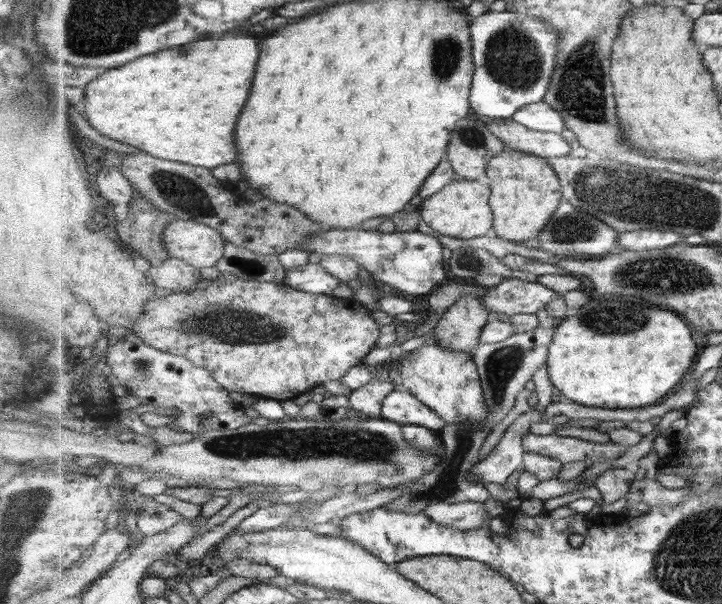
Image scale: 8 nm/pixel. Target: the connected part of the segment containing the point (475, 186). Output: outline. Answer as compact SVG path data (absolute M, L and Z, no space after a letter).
M461 179L443 187L441 192L418 201L418 209L422 220L439 235L453 238L477 238L487 236L487 232L494 228L494 214L489 202L492 193L487 180Z

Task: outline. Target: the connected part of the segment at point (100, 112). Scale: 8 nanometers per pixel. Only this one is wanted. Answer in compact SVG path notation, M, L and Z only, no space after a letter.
M241 34L197 40L181 48L145 56L121 68L109 70L107 74L101 74L83 88L81 92L85 92L87 96L75 96L79 100L79 122L81 125L89 124L105 136L137 146L143 152L163 160L210 169L221 164L231 164L239 156L235 144L235 126L247 104L259 56L259 40Z

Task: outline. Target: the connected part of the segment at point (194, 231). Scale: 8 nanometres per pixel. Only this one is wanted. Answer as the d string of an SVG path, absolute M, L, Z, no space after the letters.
M175 219L163 232L171 257L200 268L216 266L224 257L226 238L216 228L195 220Z

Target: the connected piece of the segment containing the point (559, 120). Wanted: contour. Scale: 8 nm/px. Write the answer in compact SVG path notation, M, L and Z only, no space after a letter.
M545 101L523 107L513 116L513 120L539 132L561 134L567 128L565 117L561 115L561 112Z

